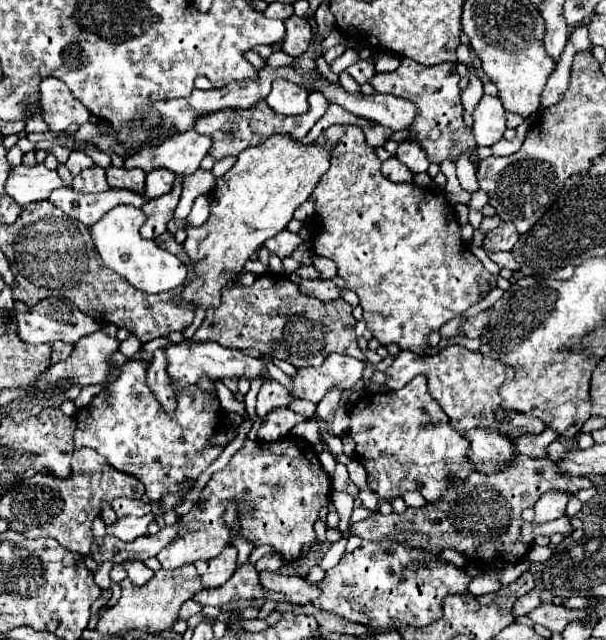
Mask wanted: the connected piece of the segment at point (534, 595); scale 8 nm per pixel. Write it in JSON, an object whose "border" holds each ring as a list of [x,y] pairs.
{"border":[[[534,589],[534,591],[522,595],[520,599],[516,599],[516,603],[514,603],[514,607],[512,607],[512,615],[514,615],[514,619],[524,617],[524,615],[528,615],[532,609],[536,609],[538,605],[540,605],[540,589]]]}

